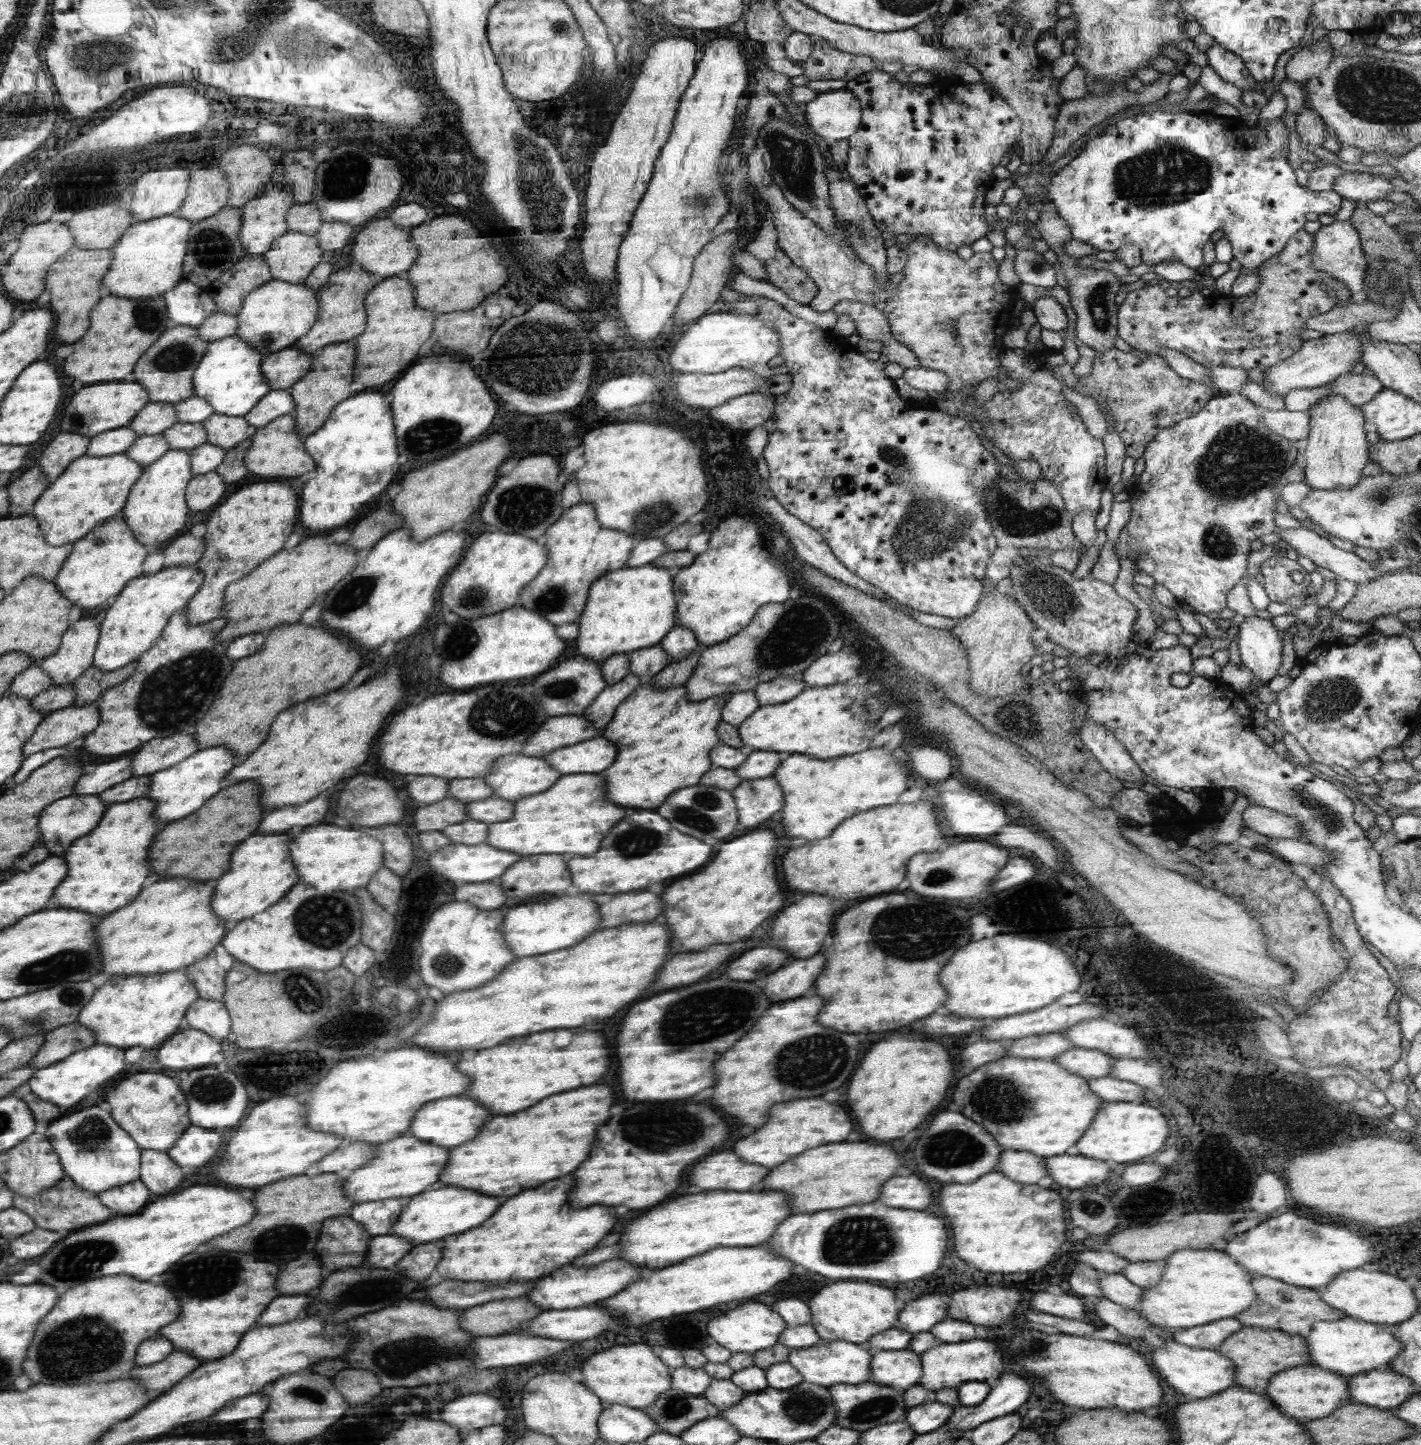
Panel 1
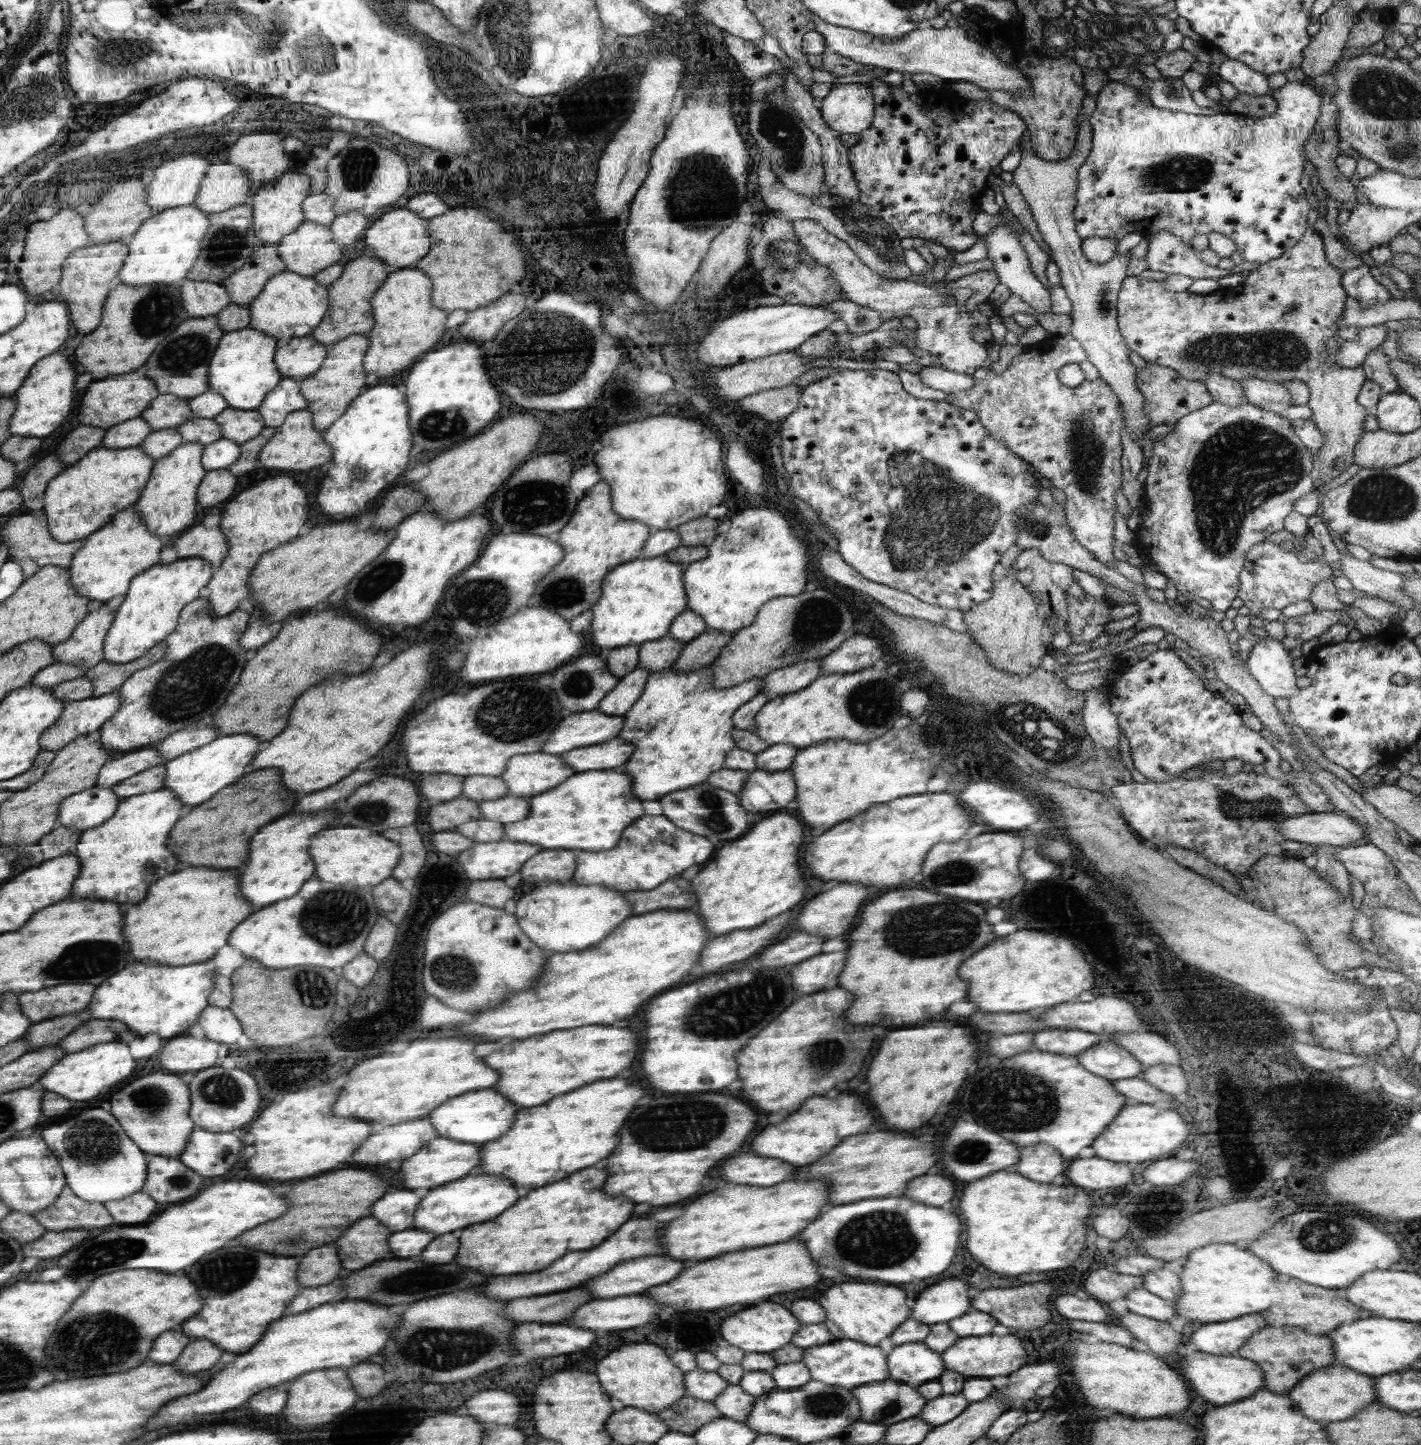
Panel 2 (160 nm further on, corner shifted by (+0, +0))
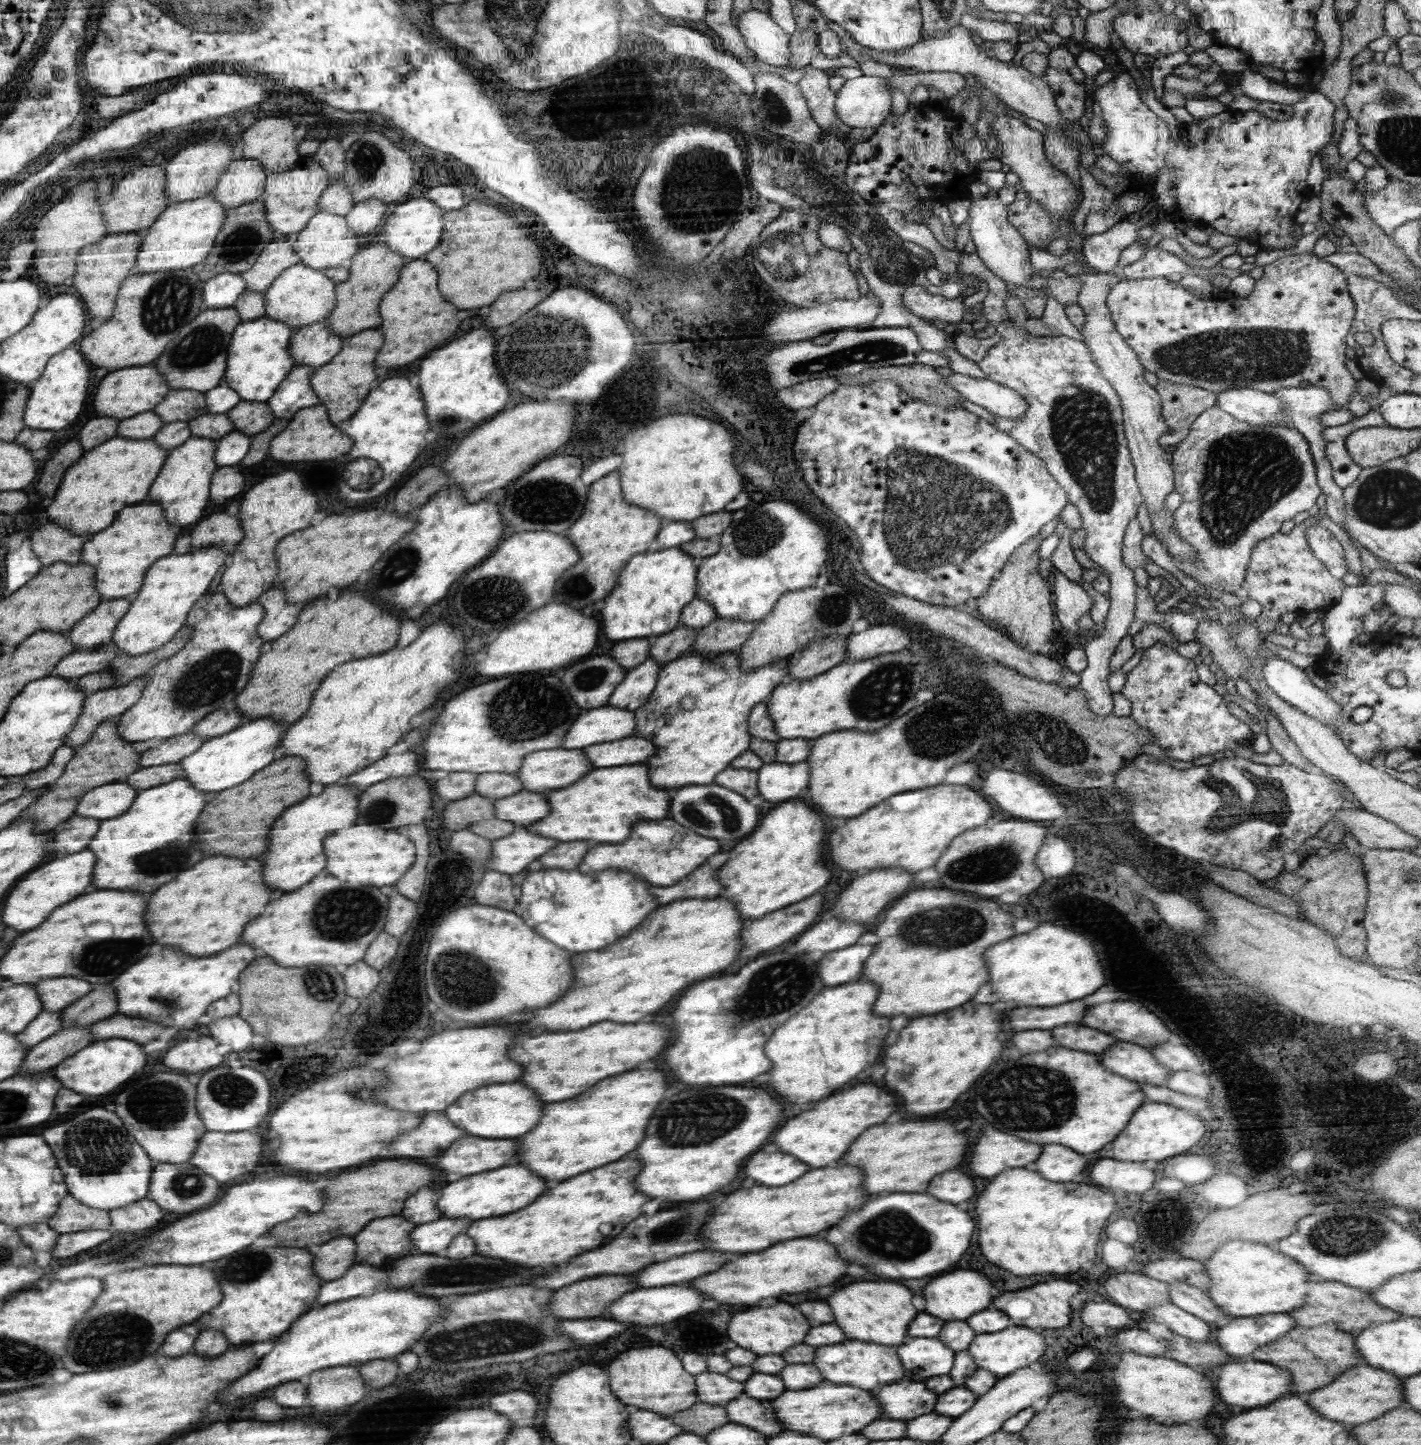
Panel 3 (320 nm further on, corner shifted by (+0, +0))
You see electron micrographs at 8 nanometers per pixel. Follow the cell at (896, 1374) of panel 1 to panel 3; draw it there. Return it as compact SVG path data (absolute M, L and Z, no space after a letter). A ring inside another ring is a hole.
M914 1338L896 1348L906 1368L906 1378L924 1382L933 1376L948 1375L954 1364L954 1350L936 1338Z

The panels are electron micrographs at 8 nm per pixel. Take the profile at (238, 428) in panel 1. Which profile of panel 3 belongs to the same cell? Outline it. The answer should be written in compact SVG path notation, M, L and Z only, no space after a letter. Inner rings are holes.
M241 400L227 412L234 423L235 430L253 437L266 430L276 418L267 402Z

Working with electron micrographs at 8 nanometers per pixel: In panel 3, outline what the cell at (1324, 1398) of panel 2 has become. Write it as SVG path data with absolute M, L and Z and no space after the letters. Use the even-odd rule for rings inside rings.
M1357 1364L1341 1374L1340 1378L1335 1378L1330 1386L1314 1390L1308 1398L1308 1404L1330 1420L1352 1424L1352 1426L1366 1424L1372 1422L1374 1418L1380 1418L1380 1414L1402 1404L1402 1378L1394 1374L1386 1374L1384 1370L1376 1370L1368 1364L1362 1366Z

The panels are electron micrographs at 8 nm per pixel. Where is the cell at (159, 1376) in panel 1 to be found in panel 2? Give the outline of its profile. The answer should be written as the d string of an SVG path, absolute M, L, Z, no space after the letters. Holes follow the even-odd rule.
M192 1340L182 1356L176 1360L178 1370L186 1372L186 1374L198 1374L200 1370L208 1370L212 1368L222 1356L222 1350L218 1346L214 1346L210 1340Z

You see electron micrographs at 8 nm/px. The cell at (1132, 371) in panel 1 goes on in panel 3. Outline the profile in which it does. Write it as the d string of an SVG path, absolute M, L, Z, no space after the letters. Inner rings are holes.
M1160 378L1154 388L1161 396L1161 413L1166 424L1174 434L1182 434L1182 438L1189 433L1194 419L1216 404L1215 393L1197 386L1174 384Z

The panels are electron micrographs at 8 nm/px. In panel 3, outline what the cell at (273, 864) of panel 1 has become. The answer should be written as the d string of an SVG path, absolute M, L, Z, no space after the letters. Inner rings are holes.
M335 783L326 786L321 794L309 795L306 802L300 801L286 809L272 828L274 834L270 840L270 850L262 858L266 866L266 882L270 882L270 888L292 892L320 874L326 868L322 840L334 834L334 830L357 824L360 798L361 790L358 787Z

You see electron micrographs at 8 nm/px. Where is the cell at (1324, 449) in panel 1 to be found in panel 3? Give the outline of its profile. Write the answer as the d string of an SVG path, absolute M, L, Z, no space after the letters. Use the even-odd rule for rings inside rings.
M1313 252L1295 256L1284 256L1278 258L1276 262L1264 266L1264 275L1256 281L1253 292L1249 297L1240 298L1234 296L1228 300L1197 298L1191 290L1186 290L1180 282L1170 282L1163 278L1148 279L1124 279L1116 281L1112 285L1107 298L1107 305L1112 313L1112 322L1115 329L1125 338L1128 346L1134 350L1138 361L1142 367L1162 380L1173 382L1174 384L1186 384L1188 386L1197 386L1210 392L1222 392L1231 388L1253 388L1260 392L1272 394L1279 388L1300 387L1300 382L1309 381L1310 385L1319 386L1328 390L1337 406L1337 409L1348 409L1348 404L1352 398L1352 392L1358 388L1358 381L1352 377L1352 373L1345 365L1346 346L1345 338L1348 336L1351 324L1355 320L1355 304L1350 297L1347 286L1347 277L1336 266L1322 261L1322 258L1316 256Z

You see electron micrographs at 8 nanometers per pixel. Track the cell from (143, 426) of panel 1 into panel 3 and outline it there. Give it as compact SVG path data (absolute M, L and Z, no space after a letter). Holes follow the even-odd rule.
M170 390L165 400L153 410L165 423L189 422L209 412L205 393L195 390Z

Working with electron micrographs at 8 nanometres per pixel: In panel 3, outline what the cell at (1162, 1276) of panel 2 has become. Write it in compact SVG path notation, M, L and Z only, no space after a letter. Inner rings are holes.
M1173 1282L1169 1285L1171 1302L1206 1321L1211 1327L1220 1327L1233 1319L1232 1315L1224 1312L1211 1300L1207 1292L1185 1282Z

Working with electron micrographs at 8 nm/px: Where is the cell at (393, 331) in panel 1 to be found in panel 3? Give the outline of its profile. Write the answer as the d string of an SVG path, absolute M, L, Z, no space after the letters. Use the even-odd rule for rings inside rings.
M408 260L402 271L402 282L382 298L381 317L384 322L380 330L386 334L386 346L378 354L378 366L406 366L426 352L442 346L450 336L454 336L460 318L458 308L442 298L438 292L438 272L426 260Z

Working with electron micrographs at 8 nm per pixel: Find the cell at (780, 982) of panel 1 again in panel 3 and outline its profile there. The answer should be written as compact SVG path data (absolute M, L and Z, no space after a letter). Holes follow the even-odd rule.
M850 946L828 952L818 961L818 974L826 986L840 986L852 980L860 980L866 958L872 954L872 946Z

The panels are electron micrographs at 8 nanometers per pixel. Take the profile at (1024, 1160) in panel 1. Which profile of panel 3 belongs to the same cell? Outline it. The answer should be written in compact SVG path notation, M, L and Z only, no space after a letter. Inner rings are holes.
M1048 1144L1044 1146L1036 1170L1052 1182L1084 1182L1086 1180L1086 1170L1090 1168L1090 1162L1096 1162L1100 1158L1098 1152L1090 1156L1076 1154L1074 1150L1060 1146L1060 1144Z

